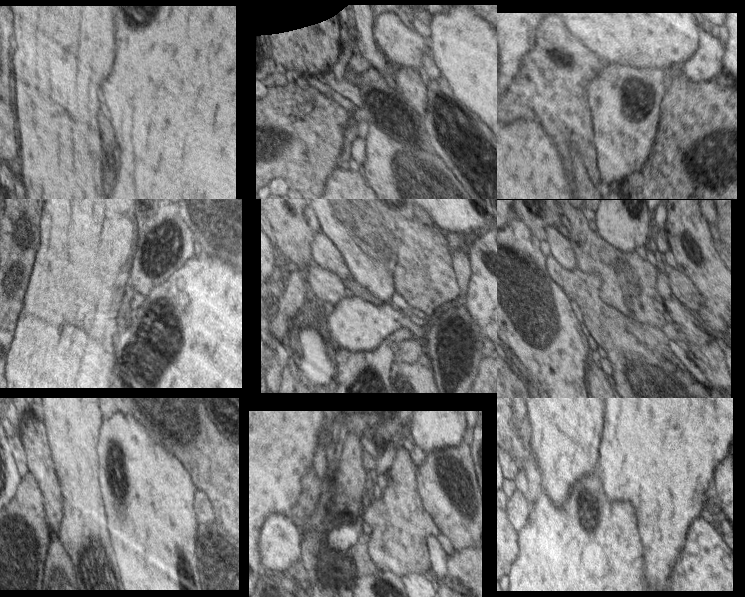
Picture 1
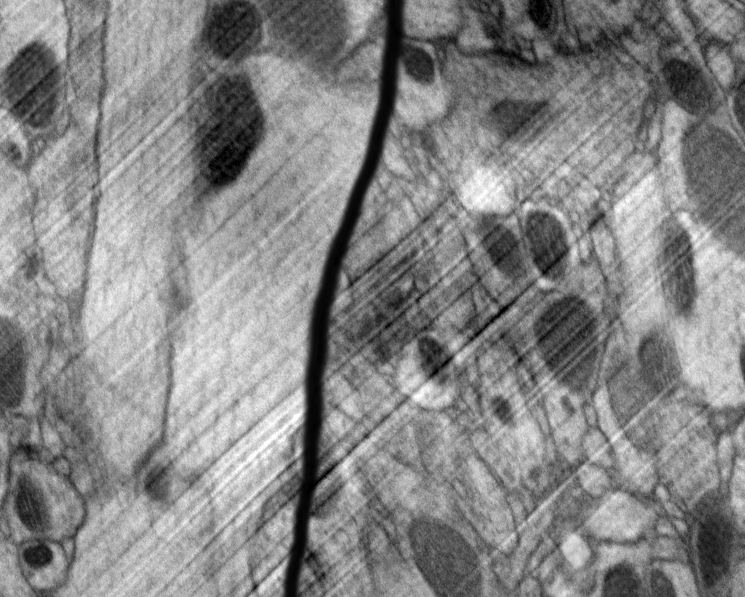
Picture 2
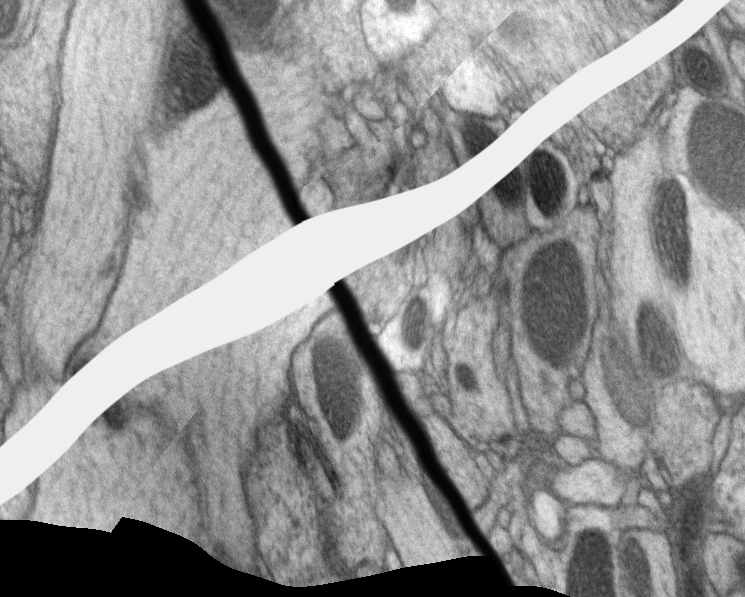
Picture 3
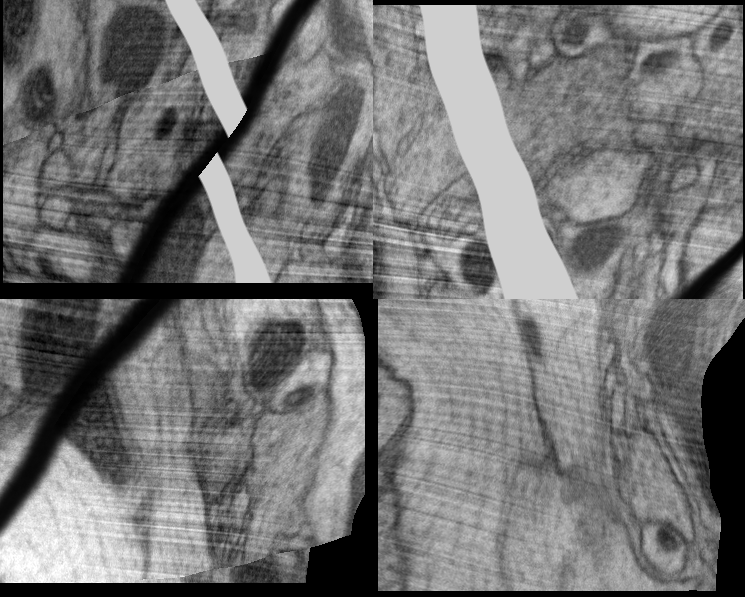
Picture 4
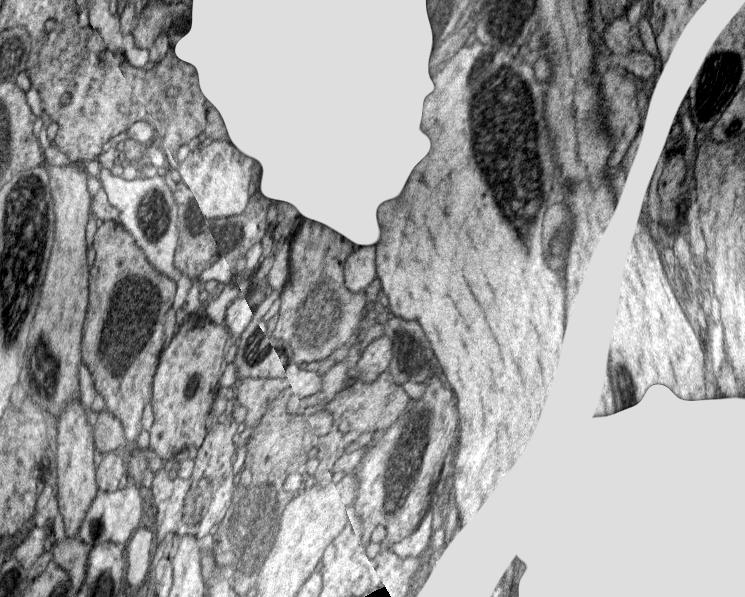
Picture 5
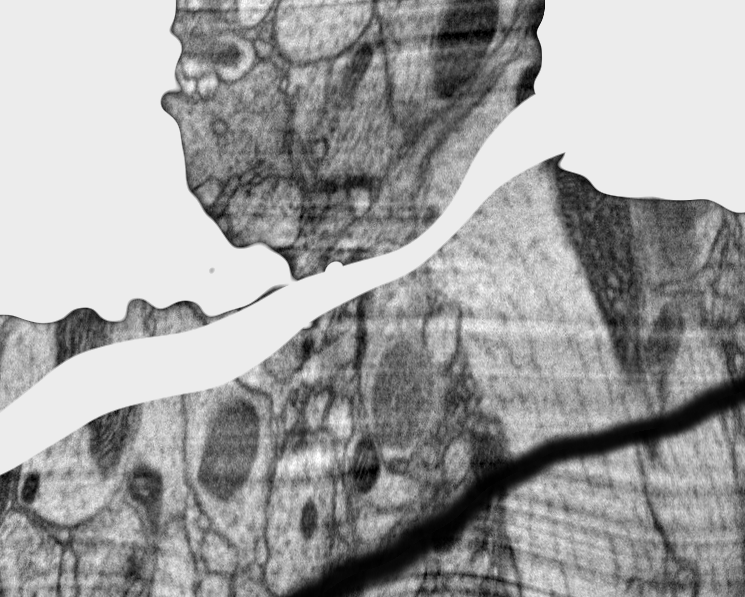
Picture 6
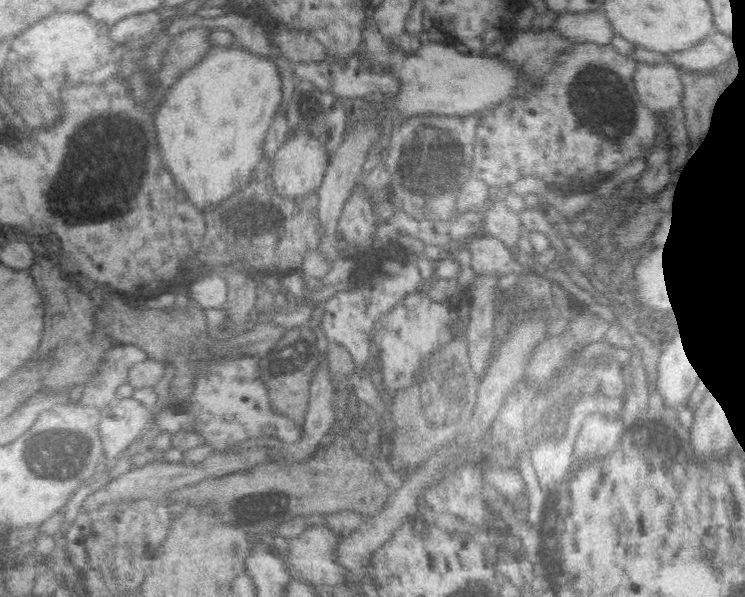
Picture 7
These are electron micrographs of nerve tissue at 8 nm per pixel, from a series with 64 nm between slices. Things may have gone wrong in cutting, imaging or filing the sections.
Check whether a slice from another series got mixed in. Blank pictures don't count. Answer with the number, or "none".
7

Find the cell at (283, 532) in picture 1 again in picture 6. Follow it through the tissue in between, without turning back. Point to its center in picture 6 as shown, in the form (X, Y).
(441, 333)

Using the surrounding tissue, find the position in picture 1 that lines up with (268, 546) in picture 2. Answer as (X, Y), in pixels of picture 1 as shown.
(693, 576)

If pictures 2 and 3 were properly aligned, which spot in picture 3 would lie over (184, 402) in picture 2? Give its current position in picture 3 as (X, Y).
(130, 293)

